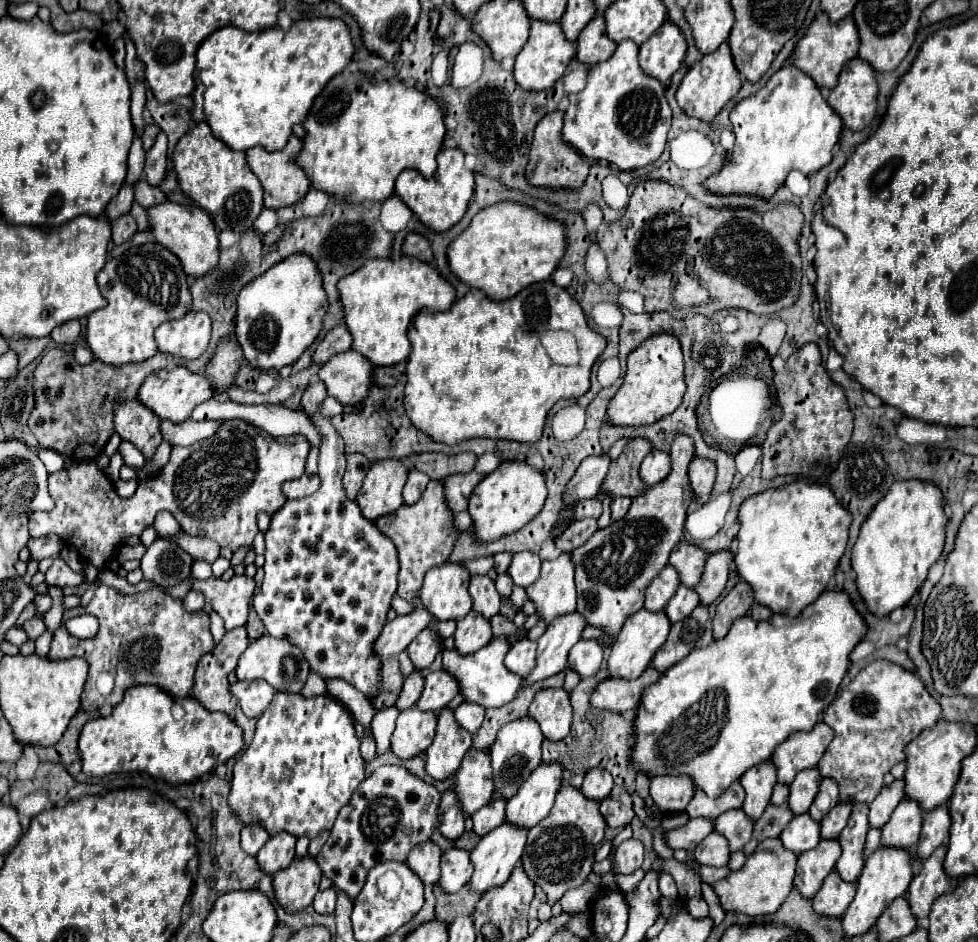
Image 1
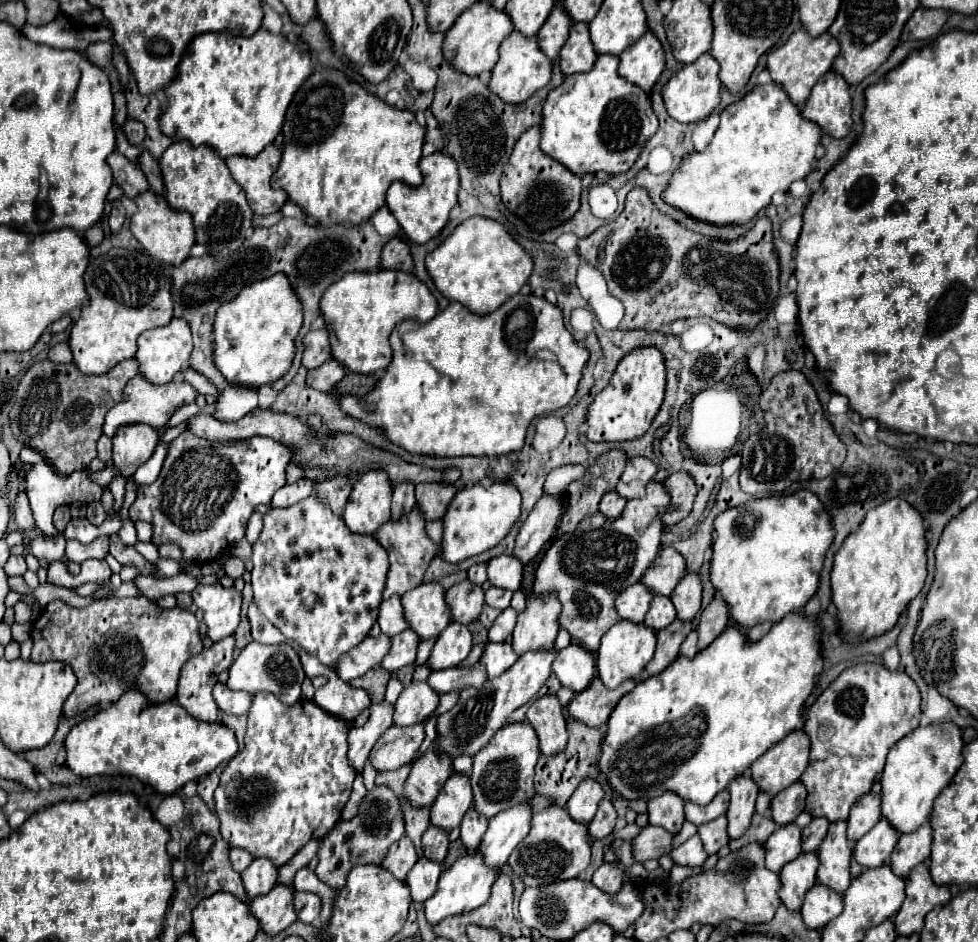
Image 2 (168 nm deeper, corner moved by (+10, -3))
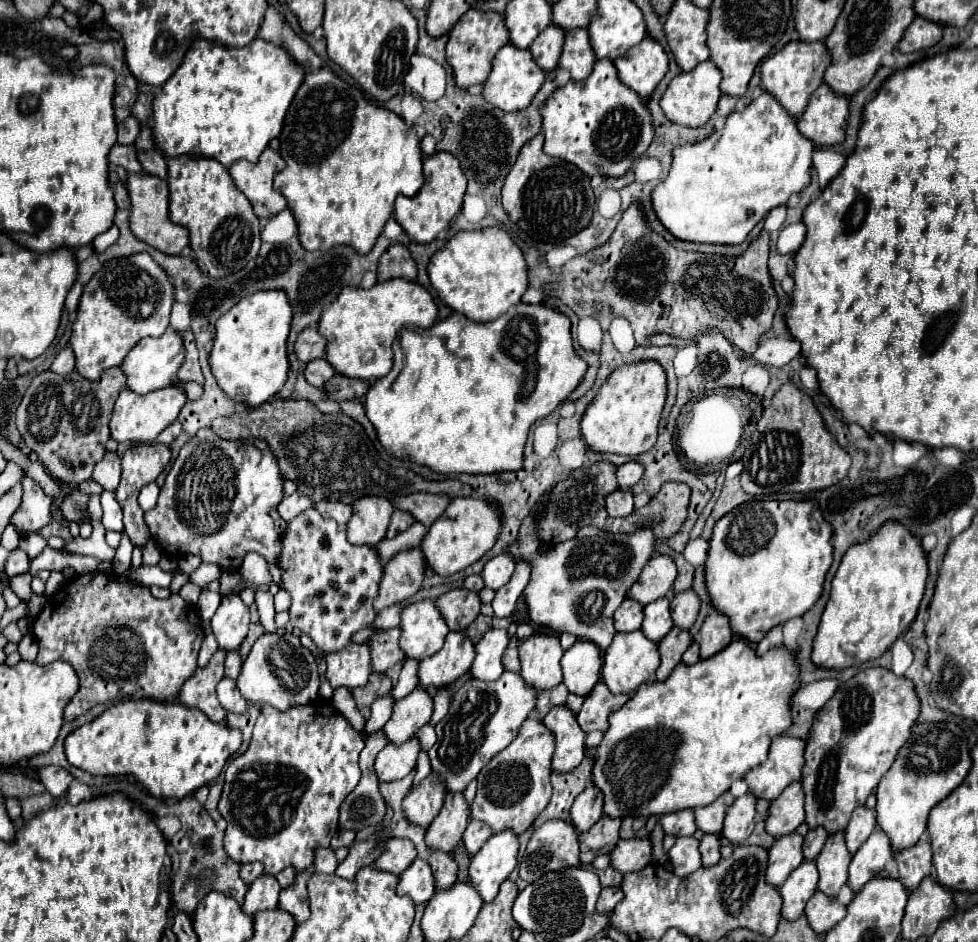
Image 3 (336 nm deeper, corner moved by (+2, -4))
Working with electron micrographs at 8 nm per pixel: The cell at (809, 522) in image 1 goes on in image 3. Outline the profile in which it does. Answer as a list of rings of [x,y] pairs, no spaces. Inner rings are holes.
[[[786,500],[786,502],[746,502],[714,526],[706,560],[706,588],[712,604],[730,616],[732,630],[750,642],[760,642],[762,636],[790,618],[806,614],[822,594],[826,572],[832,564],[832,528],[822,518],[816,500]]]

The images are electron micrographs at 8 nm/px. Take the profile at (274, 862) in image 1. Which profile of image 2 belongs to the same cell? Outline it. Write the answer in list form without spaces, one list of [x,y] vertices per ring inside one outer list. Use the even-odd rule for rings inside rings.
[[[254,859],[252,865],[242,873],[242,883],[248,899],[268,893],[276,885],[278,871],[270,859]]]

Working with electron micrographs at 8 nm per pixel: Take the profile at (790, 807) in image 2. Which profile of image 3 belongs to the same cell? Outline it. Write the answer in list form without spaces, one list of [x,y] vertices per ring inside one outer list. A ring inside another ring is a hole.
[[[790,784],[770,806],[766,830],[772,836],[792,834],[804,822],[804,792],[802,784]]]

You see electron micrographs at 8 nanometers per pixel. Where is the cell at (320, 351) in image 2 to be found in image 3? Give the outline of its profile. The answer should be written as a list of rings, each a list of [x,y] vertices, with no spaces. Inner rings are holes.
[[[306,328],[306,332],[302,332],[302,336],[298,336],[296,340],[296,354],[298,354],[298,360],[308,364],[312,360],[318,360],[318,358],[324,358],[326,356],[326,338],[318,332],[318,328]]]

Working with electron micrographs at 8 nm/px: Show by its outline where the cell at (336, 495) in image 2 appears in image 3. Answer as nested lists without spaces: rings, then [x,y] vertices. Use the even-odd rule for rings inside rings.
[[[318,502],[316,508],[318,508],[318,512],[322,512],[322,516],[332,518],[332,520],[336,520],[342,526],[352,516],[352,508],[348,504],[342,504],[342,502]]]

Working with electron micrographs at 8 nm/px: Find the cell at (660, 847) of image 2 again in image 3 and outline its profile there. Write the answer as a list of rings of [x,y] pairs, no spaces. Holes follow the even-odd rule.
[[[630,838],[620,840],[618,846],[610,852],[612,868],[622,874],[638,872],[652,862],[652,842],[648,838]]]

